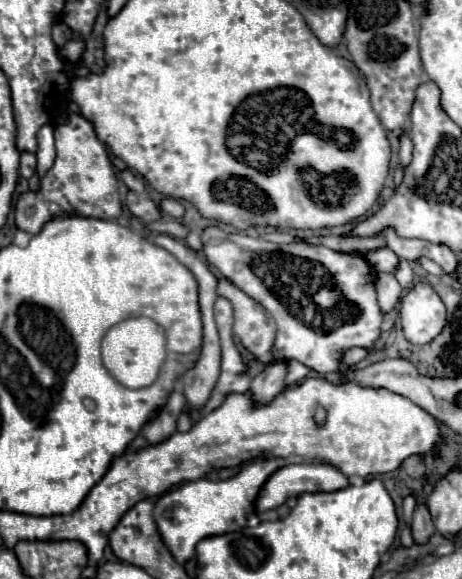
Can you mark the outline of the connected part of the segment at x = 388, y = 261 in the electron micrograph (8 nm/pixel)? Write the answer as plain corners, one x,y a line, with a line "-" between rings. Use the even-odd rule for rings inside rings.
381,248
381,250
375,250
371,254
365,256
367,262
373,266
375,272
393,272
397,268
397,256
395,252
391,252
389,248

